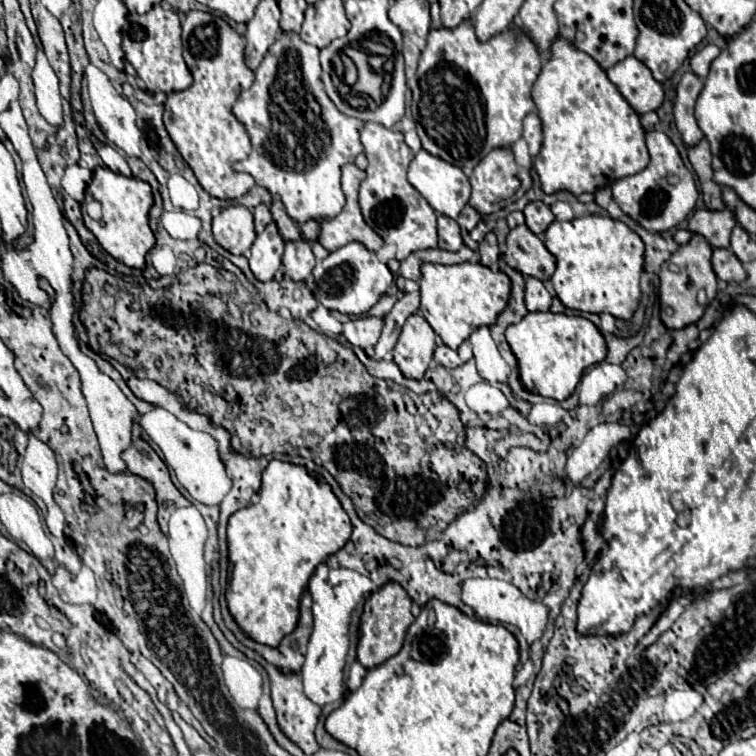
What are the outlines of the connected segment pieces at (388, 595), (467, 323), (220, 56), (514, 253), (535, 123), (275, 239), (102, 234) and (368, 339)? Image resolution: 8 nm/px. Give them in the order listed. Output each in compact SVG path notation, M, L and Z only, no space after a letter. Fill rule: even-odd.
M388 583L384 587L380 587L376 593L372 593L366 599L362 617L360 617L360 639L358 639L358 661L364 669L374 669L378 665L382 665L386 659L390 659L392 655L396 655L402 645L404 645L404 637L406 631L410 627L410 623L414 621L412 613L410 613L412 601L408 599L406 591L402 587L396 587L396 583Z
M424 263L420 277L420 309L418 313L440 335L444 345L458 349L464 339L470 337L480 325L492 325L498 313L506 307L510 297L510 279L502 271L492 271L480 263L460 265L434 265Z
M190 11L182 21L182 43L184 43L184 61L194 77L194 83L186 91L168 95L164 103L166 131L206 193L210 193L216 199L238 199L256 185L248 173L232 171L232 163L246 159L250 153L248 133L244 131L242 123L236 121L236 117L232 115L232 105L236 103L238 95L246 91L254 81L254 73L248 71L248 67L244 67L244 39L224 19L218 19L212 13Z
M518 225L508 233L504 261L522 275L540 281L548 281L556 269L554 255L526 225Z
M530 113L524 119L524 139L530 147L530 155L536 157L540 151L540 145L542 145L542 123L536 113Z
M270 223L254 241L250 249L250 269L258 281L272 281L274 273L282 265L284 241L280 239L276 225Z
M96 167L92 181L86 189L86 195L88 199L92 197L102 203L102 219L94 221L88 215L84 215L84 223L100 241L104 251L128 267L144 269L144 257L154 245L154 233L148 227L148 211L154 203L150 185L136 177L118 175L108 167Z
M360 317L360 319L350 319L344 323L342 335L352 347L360 349L372 349L380 337L384 321L378 317Z

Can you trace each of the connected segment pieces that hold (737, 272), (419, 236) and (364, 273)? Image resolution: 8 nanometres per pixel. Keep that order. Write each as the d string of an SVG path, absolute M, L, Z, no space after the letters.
M714 249L712 251L712 267L714 267L716 277L726 283L732 283L732 281L742 283L748 277L742 263L728 249Z
M364 123L360 141L368 157L366 179L360 183L360 207L364 221L384 239L384 243L396 245L396 261L406 259L412 251L436 247L438 235L434 209L406 179L408 165L414 159L414 153L404 143L404 135L378 123Z
M348 243L336 251L332 251L324 261L318 261L318 265L312 271L314 275L314 297L318 303L322 303L330 311L340 311L346 315L364 315L370 311L372 305L386 293L386 289L392 285L394 277L390 269L378 261L376 253L368 251L360 243Z

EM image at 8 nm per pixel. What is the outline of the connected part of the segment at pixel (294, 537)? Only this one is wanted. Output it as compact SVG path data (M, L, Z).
M272 459L262 473L260 501L236 511L228 519L228 559L232 561L232 575L226 601L236 625L256 643L278 647L280 639L296 629L300 617L300 597L306 591L314 569L324 563L328 555L334 555L346 545L350 531L350 519L328 485L320 483L304 467Z

